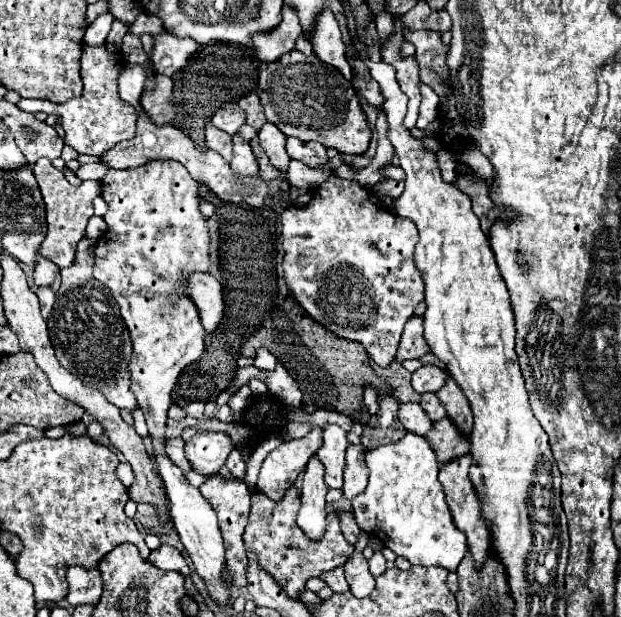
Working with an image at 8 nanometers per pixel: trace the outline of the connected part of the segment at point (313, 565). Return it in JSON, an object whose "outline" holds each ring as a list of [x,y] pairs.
{"outline":[[[292,485],[280,501],[272,501],[260,491],[252,493],[252,509],[248,517],[248,525],[244,531],[244,547],[248,553],[258,557],[260,567],[274,577],[274,581],[286,591],[292,601],[300,601],[302,591],[306,589],[306,581],[310,577],[320,577],[332,571],[338,565],[344,565],[352,555],[354,545],[348,543],[340,531],[340,513],[330,511],[326,515],[326,531],[322,539],[312,541],[306,533],[296,525],[296,515],[300,509],[298,489]]]}

